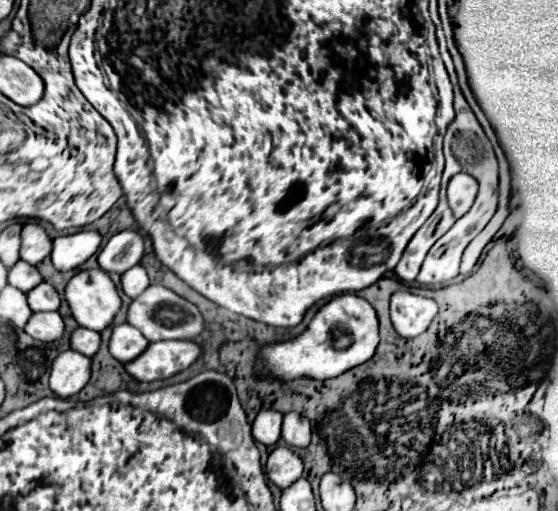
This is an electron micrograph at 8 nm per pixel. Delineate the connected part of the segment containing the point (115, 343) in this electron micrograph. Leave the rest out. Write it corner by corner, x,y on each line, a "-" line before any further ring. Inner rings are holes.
122,323
112,329
108,349
110,349
110,355
114,359
118,359
120,363
128,363
128,361
136,359
146,347
148,347
148,339
132,325

